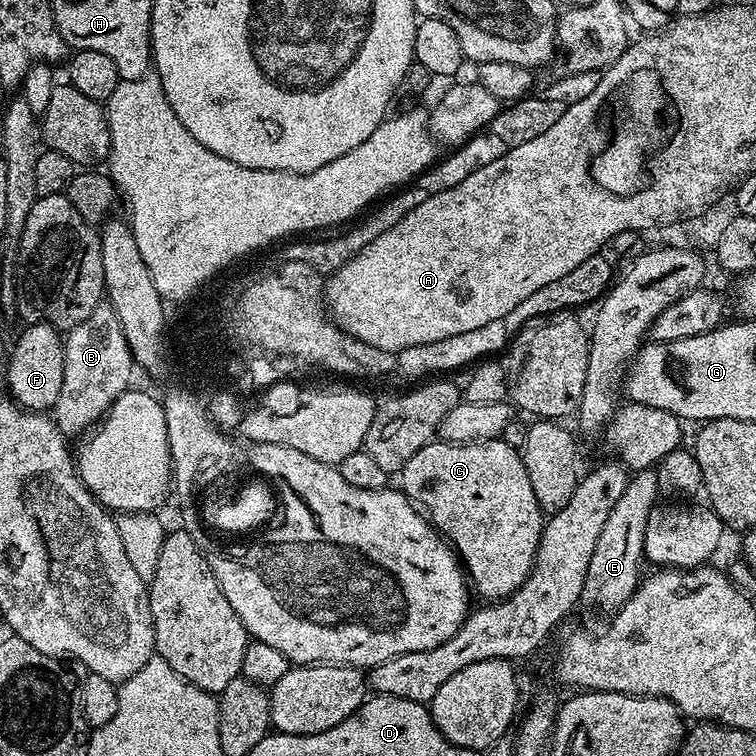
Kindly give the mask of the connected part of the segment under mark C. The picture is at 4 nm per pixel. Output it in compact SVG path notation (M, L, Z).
M491 440L490 442L482 442L481 444L445 444L443 442L433 442L422 446L422 450L418 450L418 454L414 454L414 458L410 458L410 462L406 462L406 466L401 468L398 473L400 479L399 487L405 496L412 501L413 504L419 506L426 513L432 522L432 527L452 545L465 573L470 581L470 588L473 593L476 592L481 596L481 601L495 602L497 600L505 600L510 594L514 594L514 590L518 590L518 586L522 586L522 582L526 582L526 578L532 572L532 567L536 564L536 551L540 545L542 538L542 530L546 523L546 514L538 506L538 498L534 498L534 490L530 486L530 477L526 475L526 466L522 462L519 451L509 446L505 440Z

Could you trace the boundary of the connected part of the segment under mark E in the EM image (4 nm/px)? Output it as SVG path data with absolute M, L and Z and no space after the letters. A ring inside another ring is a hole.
M636 470L629 475L626 490L622 492L622 498L618 498L617 505L610 512L610 518L606 518L606 526L602 526L602 535L594 545L594 555L590 557L590 570L586 570L586 582L580 595L583 607L597 608L600 612L615 614L634 595L636 586L642 579L640 564L645 563L646 522L650 518L650 510L656 507L659 496L660 490L655 471Z

